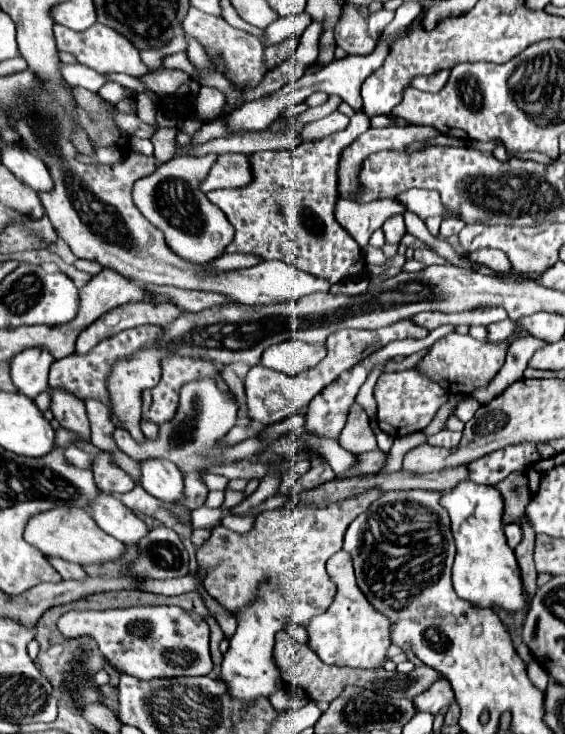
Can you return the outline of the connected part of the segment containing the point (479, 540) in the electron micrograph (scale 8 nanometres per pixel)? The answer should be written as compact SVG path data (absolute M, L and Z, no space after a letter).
M464 480L448 492L442 492L440 506L448 510L450 528L456 542L456 558L452 566L456 594L470 600L478 608L500 606L506 612L524 610L528 604L526 596L522 594L522 578L514 560L514 552L508 548L502 532L502 494L492 486L480 486Z

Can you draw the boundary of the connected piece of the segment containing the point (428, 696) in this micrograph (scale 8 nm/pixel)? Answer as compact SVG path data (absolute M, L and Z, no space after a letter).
M446 678L436 680L426 692L414 698L414 704L418 704L420 712L438 714L442 708L446 708L454 700L454 690Z

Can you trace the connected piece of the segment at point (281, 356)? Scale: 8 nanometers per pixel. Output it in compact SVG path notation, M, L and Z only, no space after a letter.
M286 340L284 344L270 346L262 354L260 364L276 372L296 376L308 368L314 368L324 356L326 356L324 344L306 344L302 340Z

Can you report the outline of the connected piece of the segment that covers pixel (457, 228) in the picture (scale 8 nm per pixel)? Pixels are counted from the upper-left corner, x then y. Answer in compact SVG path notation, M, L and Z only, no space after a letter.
M449 218L442 220L440 224L439 235L444 237L449 237L454 234L458 234L466 224L462 220L454 220L454 218Z

